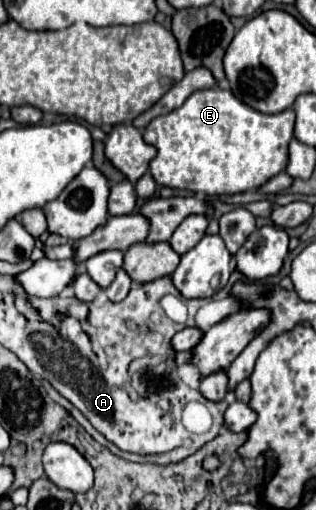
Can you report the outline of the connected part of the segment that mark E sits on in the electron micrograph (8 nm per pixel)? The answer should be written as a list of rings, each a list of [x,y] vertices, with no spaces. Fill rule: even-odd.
[[[219,87],[195,91],[179,109],[167,115],[155,117],[143,131],[143,139],[157,149],[155,159],[149,163],[149,171],[157,185],[171,189],[189,189],[193,193],[205,195],[233,195],[241,191],[259,189],[273,175],[285,171],[287,167],[287,145],[293,139],[295,111],[285,109],[275,115],[259,113],[247,103],[239,101],[231,91]]]

